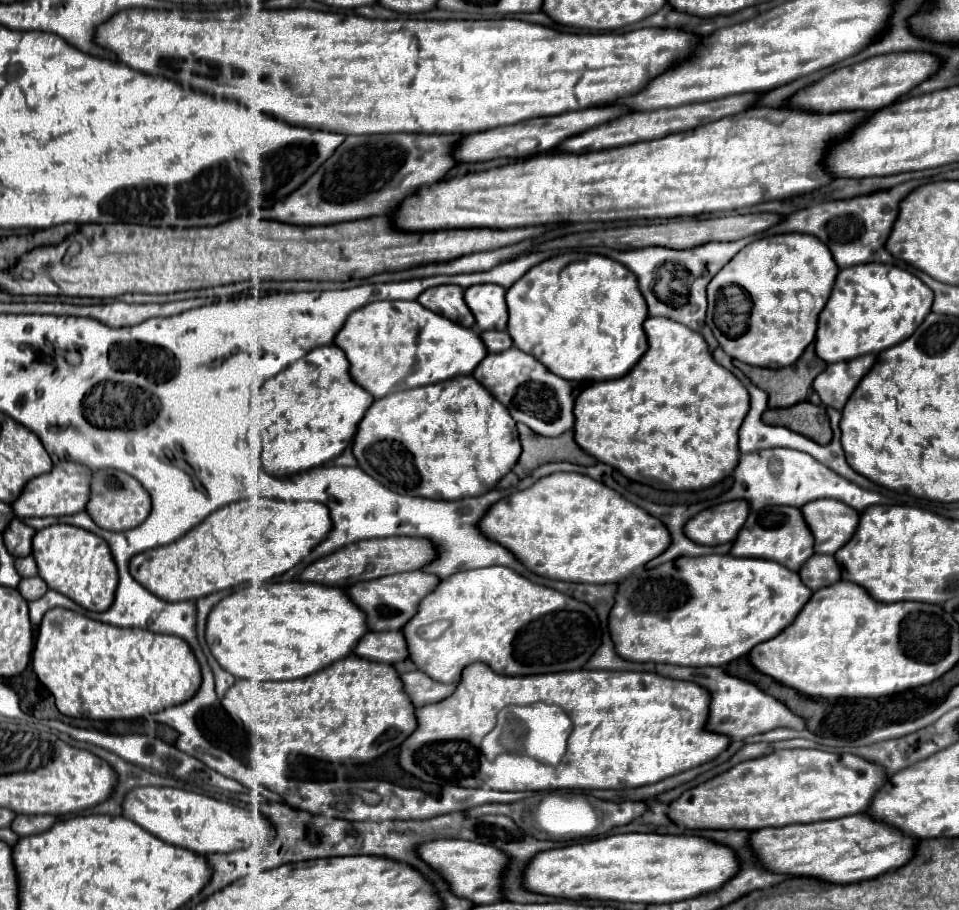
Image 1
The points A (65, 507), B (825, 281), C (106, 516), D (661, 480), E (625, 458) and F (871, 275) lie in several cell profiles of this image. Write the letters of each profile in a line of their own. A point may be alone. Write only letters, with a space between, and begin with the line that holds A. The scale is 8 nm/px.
A
B
C
D E
F

